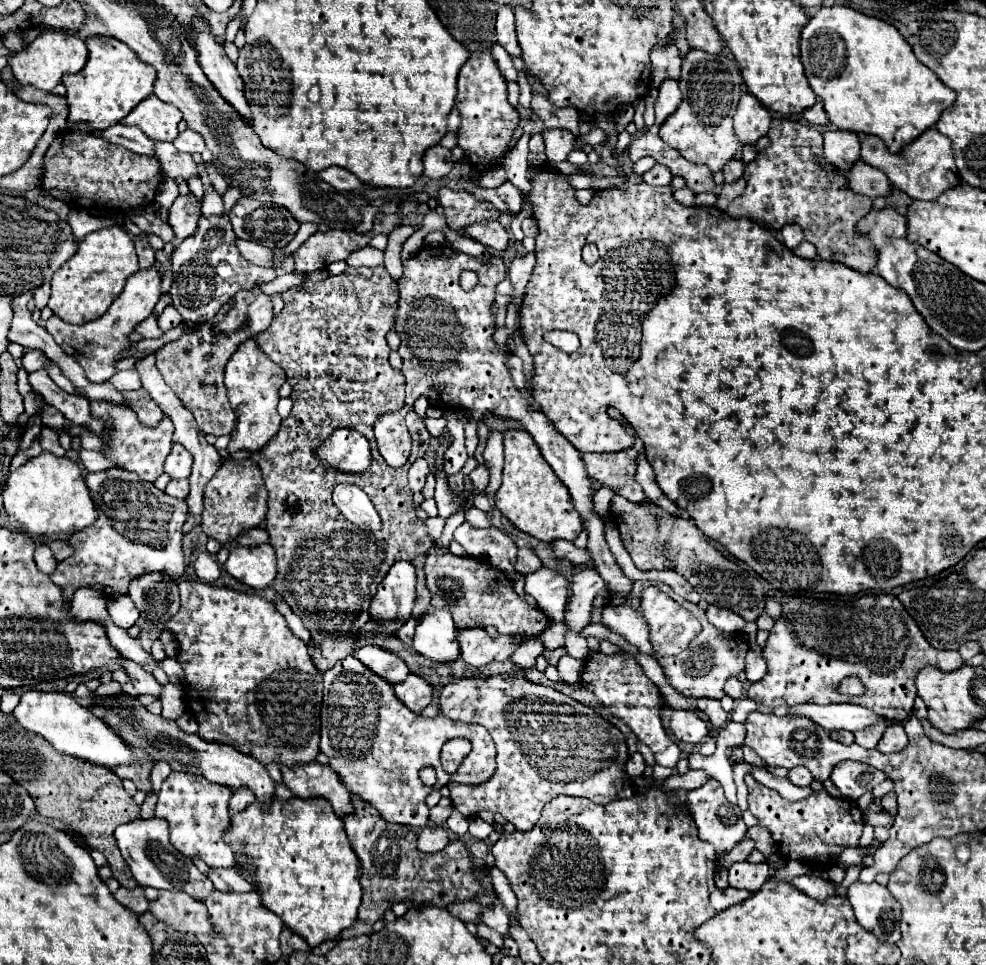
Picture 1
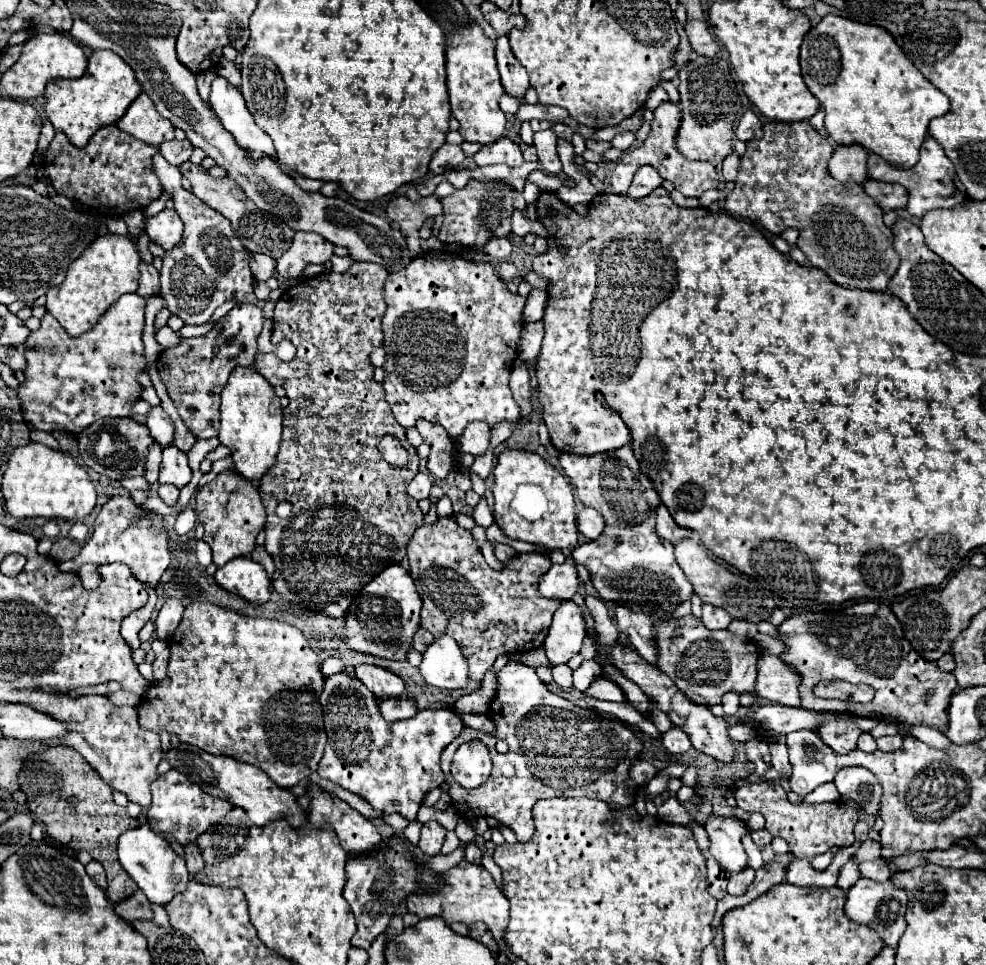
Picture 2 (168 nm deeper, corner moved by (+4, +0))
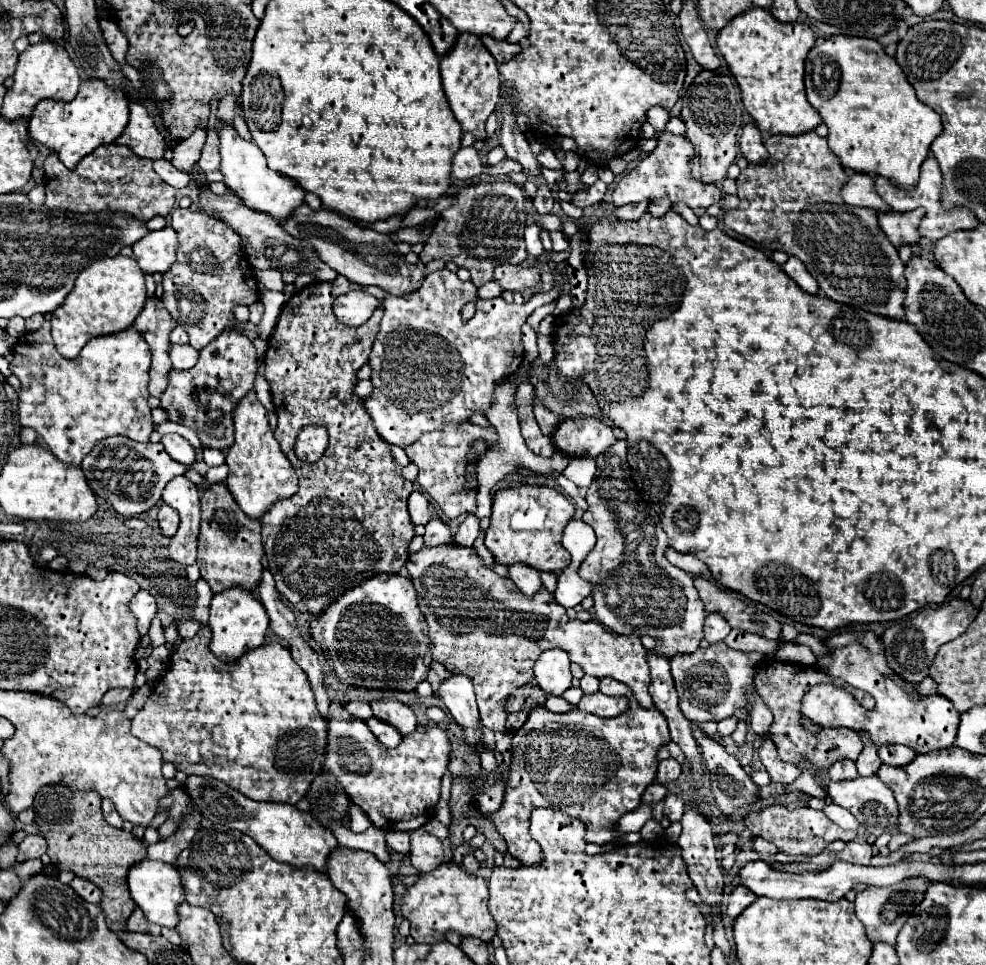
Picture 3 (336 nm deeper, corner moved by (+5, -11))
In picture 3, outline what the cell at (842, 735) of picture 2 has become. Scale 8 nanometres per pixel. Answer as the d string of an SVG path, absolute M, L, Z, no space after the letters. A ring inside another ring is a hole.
M841 759L829 769L829 777L839 781L839 779L855 779L857 777L857 765L851 759Z

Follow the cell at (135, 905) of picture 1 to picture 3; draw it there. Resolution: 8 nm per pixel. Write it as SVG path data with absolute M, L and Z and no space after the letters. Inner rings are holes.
M135 909L131 913L131 919L127 919L127 931L137 931L137 933L151 933L151 935L161 935L161 927L153 925L151 921L145 919L143 911Z

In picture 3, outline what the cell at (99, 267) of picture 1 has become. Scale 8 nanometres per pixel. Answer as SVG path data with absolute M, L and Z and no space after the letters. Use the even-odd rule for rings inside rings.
M117 255L95 261L93 265L85 267L79 273L75 287L71 289L71 295L67 295L65 303L53 311L51 333L57 351L67 359L75 359L91 337L123 331L141 313L145 299L147 291L145 291L143 271L135 263L135 259Z

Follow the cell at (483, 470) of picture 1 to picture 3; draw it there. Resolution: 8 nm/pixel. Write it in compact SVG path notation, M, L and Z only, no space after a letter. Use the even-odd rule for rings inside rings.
M469 513L469 515L465 517L465 521L459 525L457 533L455 533L455 545L473 547L477 535L479 535L479 519L477 519L477 515Z

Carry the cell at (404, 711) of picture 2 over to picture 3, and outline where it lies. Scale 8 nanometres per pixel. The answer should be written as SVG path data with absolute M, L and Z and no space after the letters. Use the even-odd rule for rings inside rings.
M371 717L371 719L367 719L367 725L369 725L369 729L373 731L373 735L385 745L385 747L397 747L399 743L401 743L401 735L399 735L399 731L395 731L395 727L391 727L391 723L383 723L381 719L375 719L375 717Z

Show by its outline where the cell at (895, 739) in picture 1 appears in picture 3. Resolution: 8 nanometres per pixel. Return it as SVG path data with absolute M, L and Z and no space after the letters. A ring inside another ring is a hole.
M883 745L883 747L879 747L879 757L885 765L901 767L901 765L907 765L913 761L915 751L911 751L905 745Z

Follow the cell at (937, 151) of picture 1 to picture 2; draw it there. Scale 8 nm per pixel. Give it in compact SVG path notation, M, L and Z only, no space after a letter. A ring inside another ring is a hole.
M926 138L922 148L920 148L920 160L914 168L910 170L900 170L890 166L884 158L876 156L876 154L868 154L868 174L872 180L878 182L890 182L890 184L902 184L908 192L910 192L910 200L906 210L914 216L914 218L922 218L926 212L936 210L936 208L956 208L960 206L964 200L968 200L968 194L964 192L964 186L960 184L952 162L946 158L944 150L940 148L940 144L936 144L934 138Z

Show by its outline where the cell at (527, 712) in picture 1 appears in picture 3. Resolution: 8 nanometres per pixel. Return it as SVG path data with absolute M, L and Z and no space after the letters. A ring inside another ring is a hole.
M615 681L615 685L621 685L621 697L625 697L629 701L629 707L627 707L627 711L623 711L623 715L609 719L611 723L577 723L575 709L567 711L567 713L551 713L549 709L539 707L539 705L529 707L525 725L519 731L511 733L513 739L511 739L509 769L501 771L501 767L497 765L497 769L493 773L487 773L481 767L479 777L473 781L473 797L479 797L481 793L489 791L501 775L505 775L505 779L503 779L505 795L503 795L501 807L495 813L487 813L483 817L489 819L497 827L501 837L507 841L509 853L515 859L519 859L523 865L537 865L543 859L539 843L529 835L529 815L533 809L551 807L551 809L559 809L567 815L575 815L577 819L581 819L587 825L587 841L589 843L611 843L617 839L613 825L621 819L621 815L639 807L645 787L653 783L653 777L657 773L657 763L659 763L657 749L661 745L669 743L669 739L671 739L669 729L667 729L667 719L663 719L663 713L657 709L643 709L635 701L631 689L627 689L623 683ZM519 751L523 751L525 757L517 757Z

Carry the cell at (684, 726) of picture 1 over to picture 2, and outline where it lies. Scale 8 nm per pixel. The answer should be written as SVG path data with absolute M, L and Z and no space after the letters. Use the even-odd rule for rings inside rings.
M672 726L666 734L662 734L662 746L666 748L668 754L682 754L682 752L688 752L692 748L684 730L676 728L676 726Z

